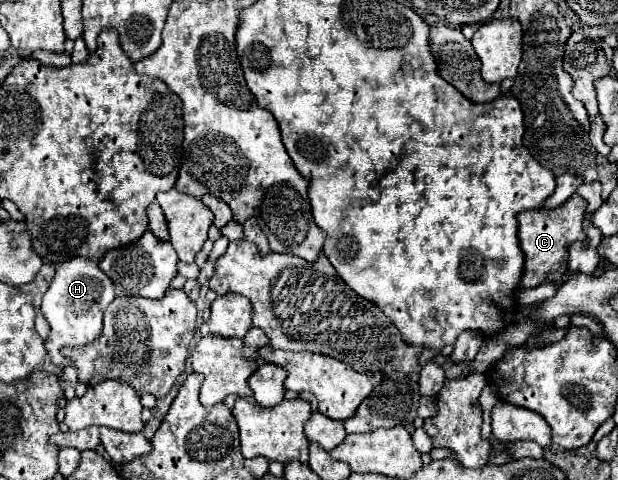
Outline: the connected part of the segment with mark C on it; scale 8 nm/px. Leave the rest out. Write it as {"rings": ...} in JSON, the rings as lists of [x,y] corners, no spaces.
{"rings":[[[575,193],[565,201],[565,205],[557,209],[537,209],[537,211],[523,211],[519,215],[519,241],[521,249],[525,253],[525,275],[521,279],[523,289],[537,287],[545,281],[559,283],[563,275],[561,264],[567,269],[567,249],[569,243],[573,241],[583,241],[585,239],[585,229],[583,229],[583,215],[585,215],[587,201]]]}

